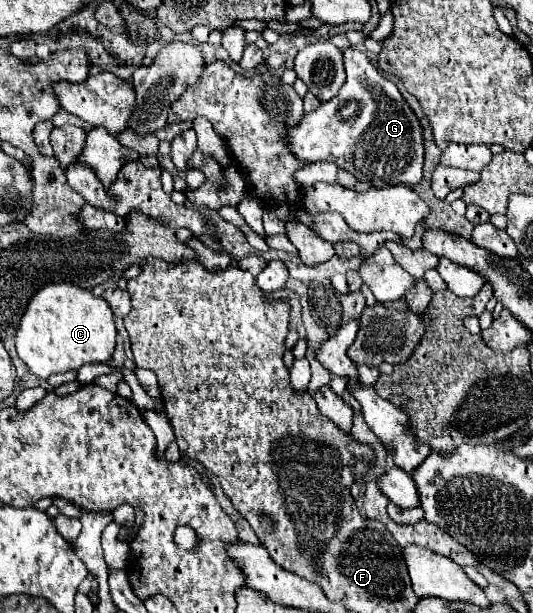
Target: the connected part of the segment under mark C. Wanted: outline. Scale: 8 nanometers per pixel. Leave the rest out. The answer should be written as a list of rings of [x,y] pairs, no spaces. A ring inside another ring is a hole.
[[[48,283],[36,291],[16,331],[18,357],[40,379],[80,369],[84,363],[108,363],[114,345],[116,327],[110,305],[88,289],[70,283]]]

